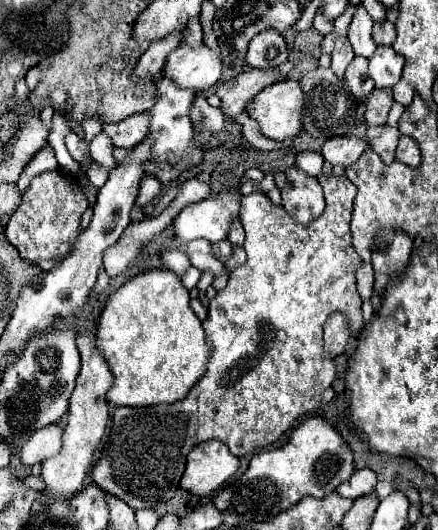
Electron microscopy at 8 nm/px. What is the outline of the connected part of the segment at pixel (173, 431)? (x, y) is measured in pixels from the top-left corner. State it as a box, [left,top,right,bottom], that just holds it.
[92,174,362,510]

